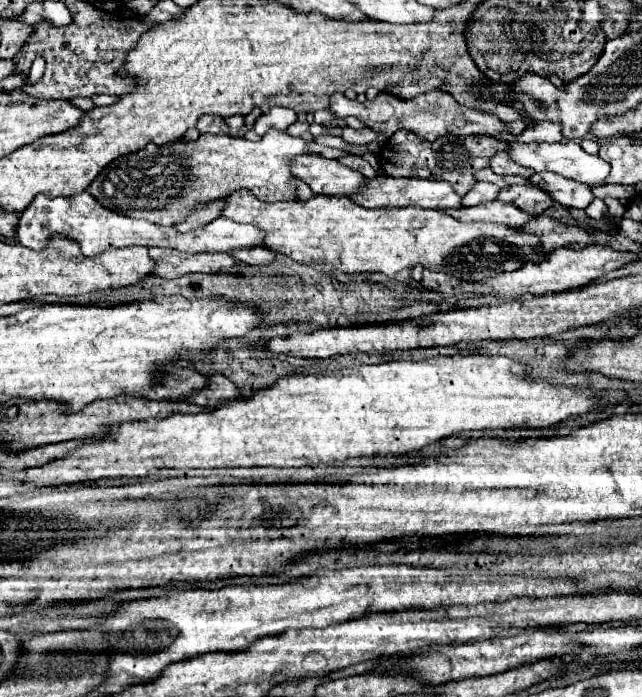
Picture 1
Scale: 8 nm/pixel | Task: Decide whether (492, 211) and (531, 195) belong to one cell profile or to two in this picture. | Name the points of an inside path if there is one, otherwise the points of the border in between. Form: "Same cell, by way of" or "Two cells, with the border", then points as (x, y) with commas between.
Two cells, with the border (497, 199), (501, 202), (511, 203), (536, 217)

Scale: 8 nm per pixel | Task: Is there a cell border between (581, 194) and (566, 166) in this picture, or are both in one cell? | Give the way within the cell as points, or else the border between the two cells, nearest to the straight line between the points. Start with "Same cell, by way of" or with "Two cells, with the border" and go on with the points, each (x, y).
Two cells, with the border (535, 172), (549, 171), (560, 174), (565, 178), (587, 184), (592, 189)

